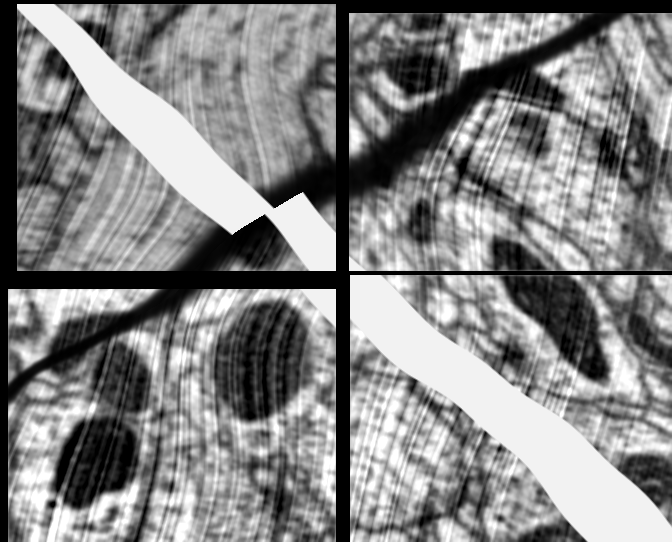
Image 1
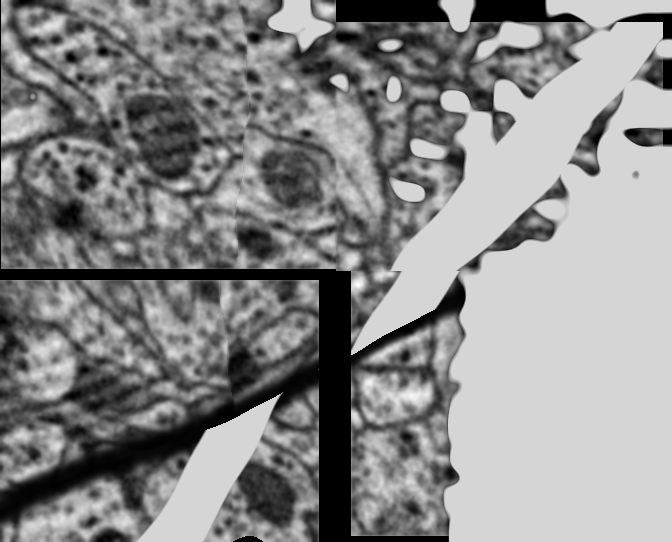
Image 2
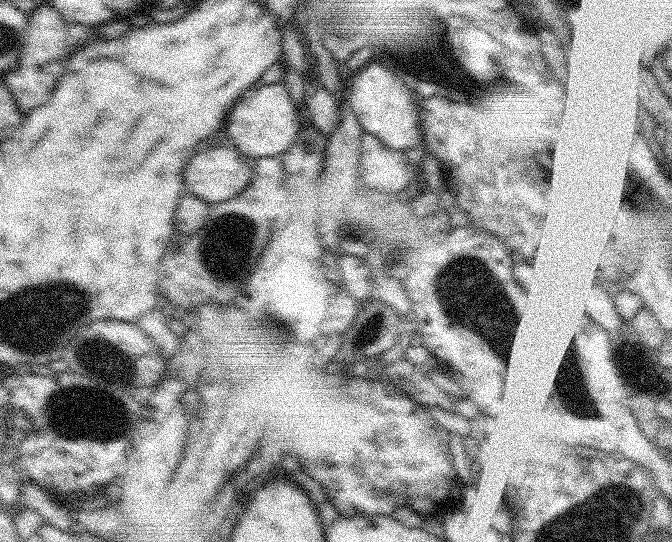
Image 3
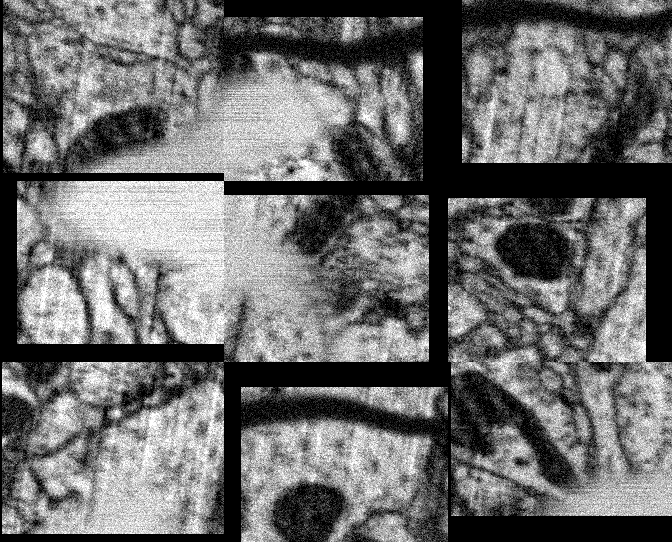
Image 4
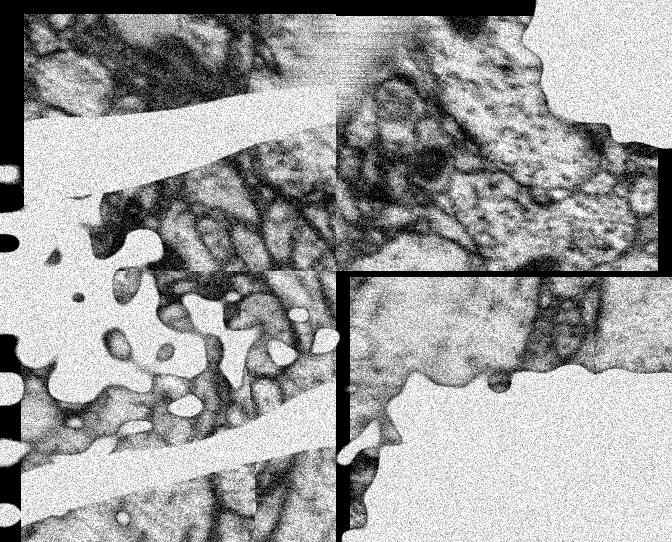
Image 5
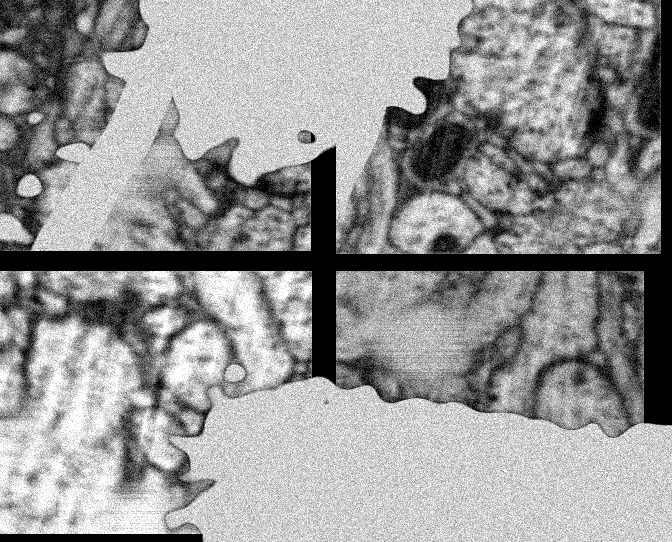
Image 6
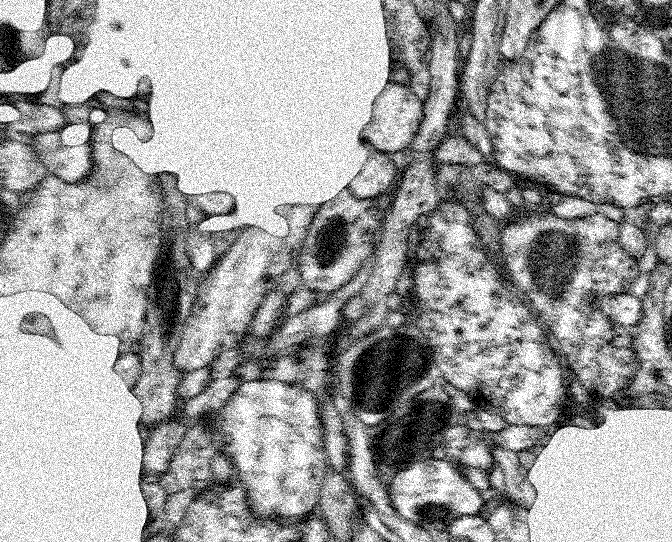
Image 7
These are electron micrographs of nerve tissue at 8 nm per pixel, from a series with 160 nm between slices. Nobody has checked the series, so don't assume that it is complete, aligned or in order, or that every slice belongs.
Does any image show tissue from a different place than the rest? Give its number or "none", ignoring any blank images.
2

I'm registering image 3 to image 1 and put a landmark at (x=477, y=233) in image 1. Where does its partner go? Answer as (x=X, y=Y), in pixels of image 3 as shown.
(x=448, y=270)

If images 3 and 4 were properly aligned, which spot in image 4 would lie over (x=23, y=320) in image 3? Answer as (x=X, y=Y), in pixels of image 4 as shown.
(x=303, y=507)

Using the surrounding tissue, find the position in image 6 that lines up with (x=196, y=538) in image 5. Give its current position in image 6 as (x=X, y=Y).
(x=127, y=488)

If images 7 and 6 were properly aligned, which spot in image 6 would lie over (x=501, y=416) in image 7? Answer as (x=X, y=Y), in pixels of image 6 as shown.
(x=515, y=139)

